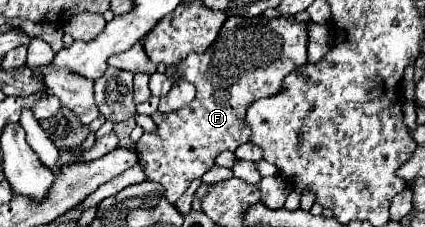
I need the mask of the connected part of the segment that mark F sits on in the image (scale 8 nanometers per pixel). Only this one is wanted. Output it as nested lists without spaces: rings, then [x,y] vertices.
[[[229,16],[209,50],[203,54],[189,54],[179,66],[167,68],[167,76],[171,78],[175,72],[181,72],[183,80],[193,82],[197,86],[197,96],[191,104],[177,112],[155,112],[151,118],[157,126],[155,132],[143,132],[137,142],[139,164],[145,170],[147,180],[159,182],[165,188],[165,196],[171,204],[189,188],[189,184],[201,178],[213,164],[215,158],[223,150],[235,152],[241,144],[251,140],[251,130],[245,124],[245,112],[257,98],[269,98],[283,90],[283,78],[297,68],[307,64],[307,24],[297,22],[291,16],[283,16],[277,20],[267,20],[265,16],[245,20],[239,16]]]

